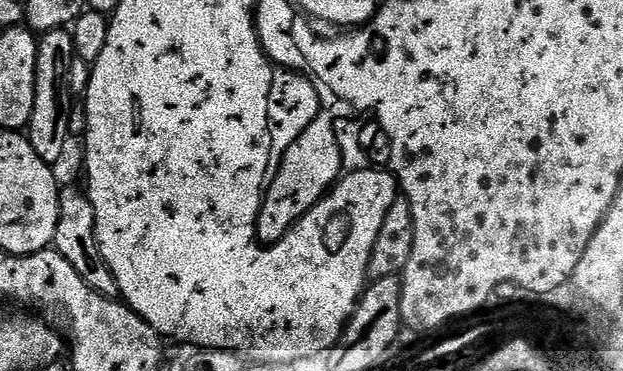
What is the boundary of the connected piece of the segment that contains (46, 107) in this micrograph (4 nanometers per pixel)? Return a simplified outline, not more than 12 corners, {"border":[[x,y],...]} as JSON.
{"border":[[67,29],[39,35],[28,143],[56,164],[68,142],[76,57]]}

